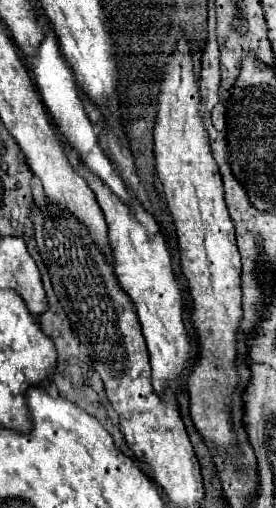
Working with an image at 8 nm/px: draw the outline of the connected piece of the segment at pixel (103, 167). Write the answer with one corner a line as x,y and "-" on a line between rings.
49,32
47,36
49,36
49,38
45,38
45,40
41,42
41,46
39,46
39,54
33,56
33,58
27,62
31,74
33,74
35,82
37,82
37,88
39,88
39,92
41,92
41,96
43,96
43,102
45,102
49,114
53,116
53,120
59,124
59,130
65,134
65,138
71,142
71,146
81,154
85,166
87,166
93,174
97,174
125,204
131,206
131,202
129,202
129,192
127,192
127,188
125,188
125,182
123,182
123,178
119,176
119,172
115,170
115,166
111,164
111,160
107,158
107,154
101,150
99,140
97,140
97,136
95,136
95,132
93,132
93,126
91,126
87,114
85,114
83,102
81,102
79,92
77,92
77,84
75,84
73,74
71,74
71,68
63,64
63,58
61,58
61,54
59,54
57,36
53,38
51,32

